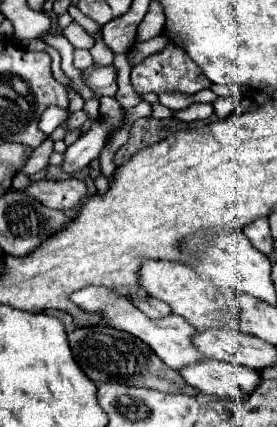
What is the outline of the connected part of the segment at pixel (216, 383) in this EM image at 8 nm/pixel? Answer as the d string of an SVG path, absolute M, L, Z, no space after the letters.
M205 358L199 364L189 364L181 368L179 374L187 384L203 394L217 398L241 398L255 390L261 376L259 372L243 366L233 366L227 362Z

